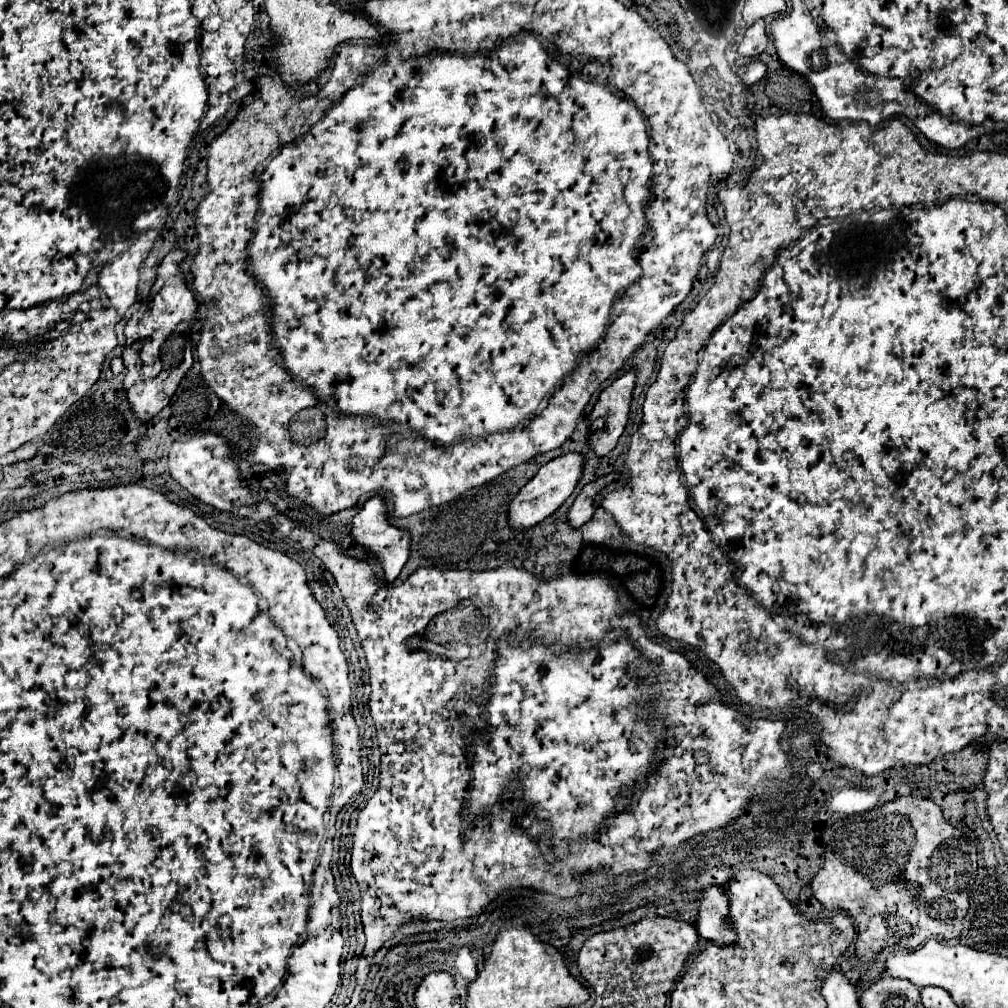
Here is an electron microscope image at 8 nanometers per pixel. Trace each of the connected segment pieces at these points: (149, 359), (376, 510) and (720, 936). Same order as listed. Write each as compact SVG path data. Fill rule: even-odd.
M175 248L165 256L165 260L157 270L157 280L151 288L149 300L139 310L135 310L129 322L125 324L127 340L125 340L123 360L121 357L115 357L110 362L109 367L114 374L120 374L125 369L123 384L125 384L127 400L135 416L141 420L151 420L157 412L161 412L169 404L181 378L193 366L193 360L189 360L187 334L191 324L197 320L195 316L197 302L179 266L185 256L187 250L183 248Z
M383 496L369 498L365 502L365 506L361 508L361 512L355 514L351 536L355 538L357 544L363 544L367 550L371 550L377 556L377 560L381 562L381 566L385 570L387 582L393 582L401 574L401 570L403 570L403 566L409 558L409 532L405 532L403 528L393 526L387 520L387 506L385 506Z
M711 886L703 890L703 898L699 900L697 932L703 940L711 940L721 946L737 944L737 934L729 922L729 900L723 888Z

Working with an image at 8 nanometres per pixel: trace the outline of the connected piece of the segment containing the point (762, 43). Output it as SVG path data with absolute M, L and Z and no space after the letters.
M757 20L755 24L751 24L745 32L743 42L739 44L737 52L743 56L753 56L757 58L761 52L765 52L765 48L769 46L769 36L767 36L767 26L765 20Z

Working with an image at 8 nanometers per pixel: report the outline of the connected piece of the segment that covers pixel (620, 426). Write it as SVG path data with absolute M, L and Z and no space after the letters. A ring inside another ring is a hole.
M629 370L601 392L589 416L591 420L589 444L597 456L609 454L615 448L617 440L621 438L629 420L629 404L635 382L637 382L637 372Z

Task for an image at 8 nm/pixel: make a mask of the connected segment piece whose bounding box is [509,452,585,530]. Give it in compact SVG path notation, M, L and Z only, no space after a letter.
M577 452L563 454L563 456L547 462L545 466L541 466L537 476L525 488L521 488L521 492L511 502L509 524L515 530L525 530L525 528L531 528L533 524L539 524L547 516L551 516L573 494L577 482L583 476L583 468L585 468L585 458L583 458L583 454L577 454Z

